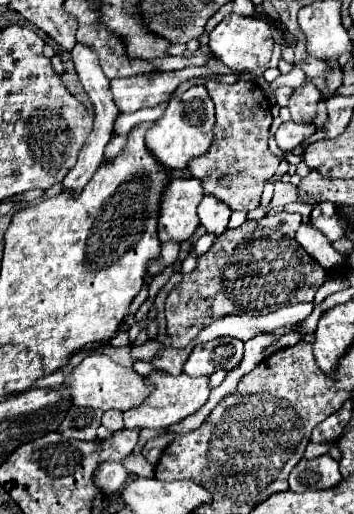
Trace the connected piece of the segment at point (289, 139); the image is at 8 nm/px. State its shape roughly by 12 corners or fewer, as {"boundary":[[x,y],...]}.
{"boundary":[[282,123],[276,141],[282,151],[292,151],[316,131],[314,125]]}

